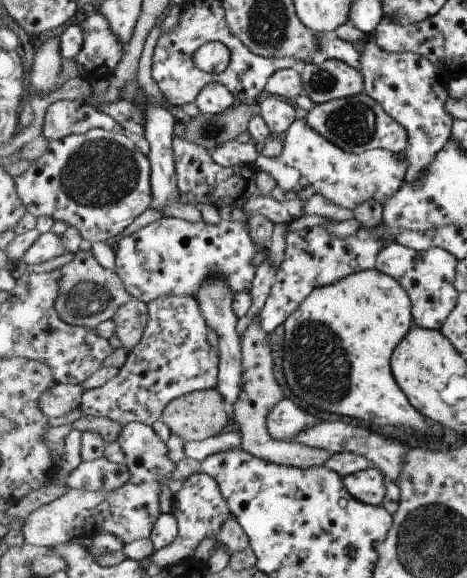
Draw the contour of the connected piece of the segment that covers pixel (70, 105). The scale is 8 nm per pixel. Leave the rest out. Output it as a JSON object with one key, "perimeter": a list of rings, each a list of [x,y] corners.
{"perimeter":[[[62,100],[51,104],[46,112],[43,136],[49,140],[66,139],[69,135],[83,134],[92,128],[125,132],[127,130],[111,115],[83,101]]]}

